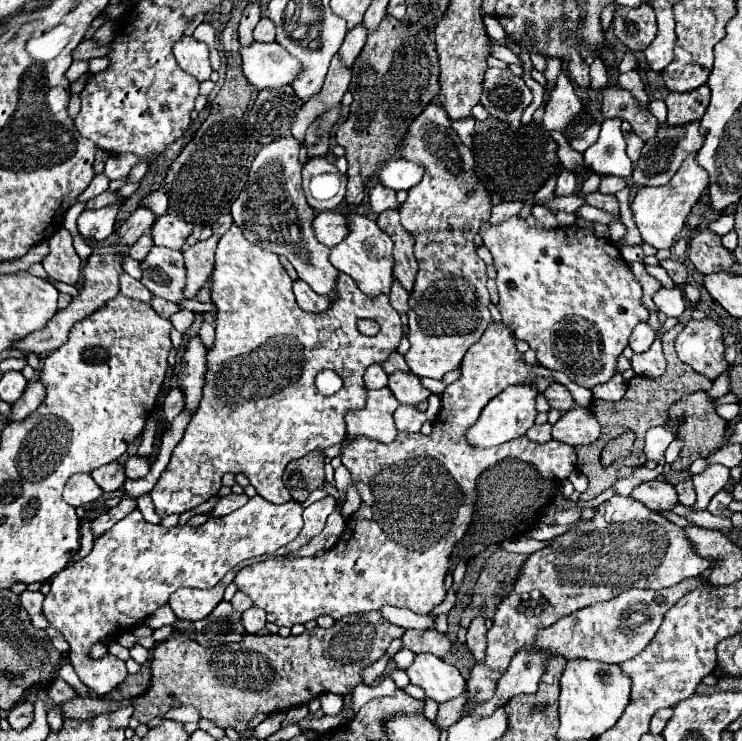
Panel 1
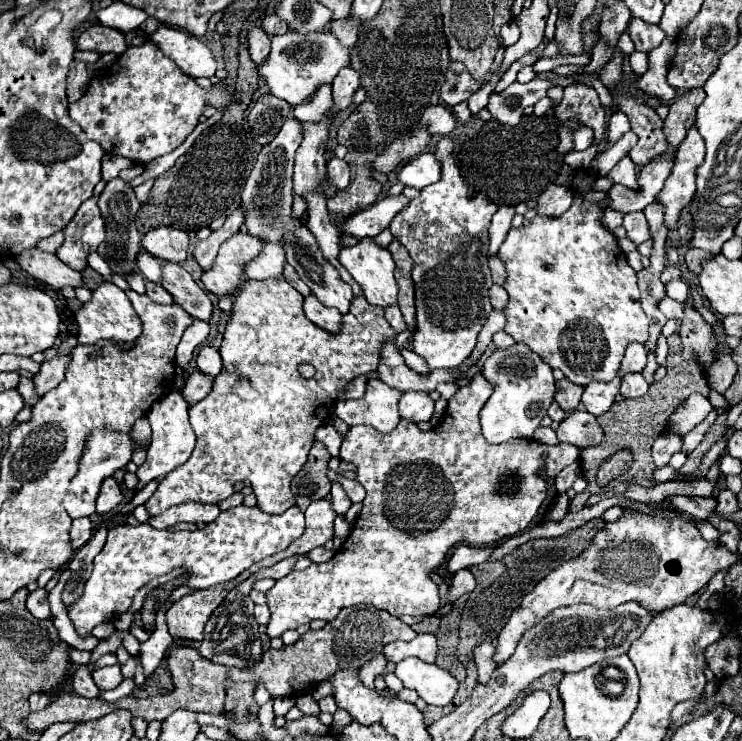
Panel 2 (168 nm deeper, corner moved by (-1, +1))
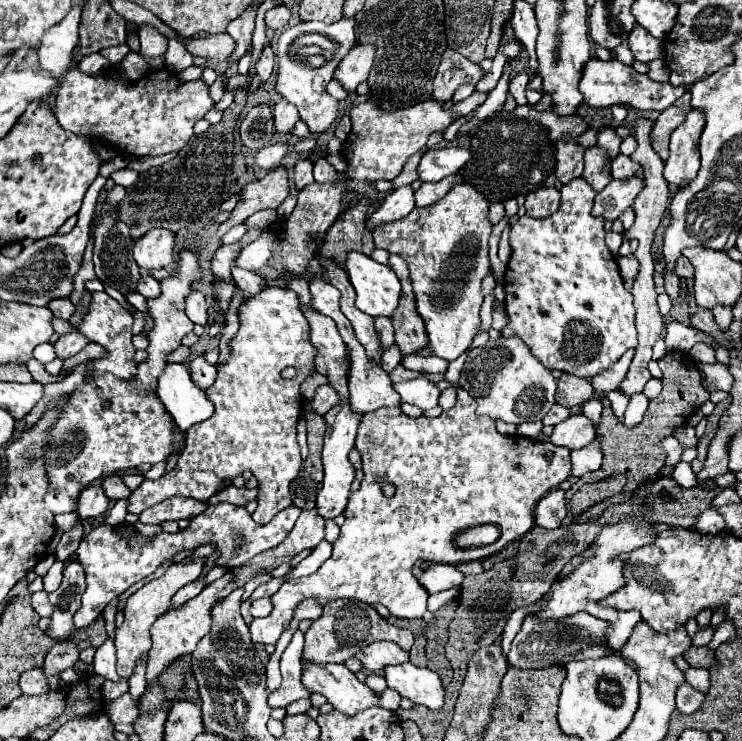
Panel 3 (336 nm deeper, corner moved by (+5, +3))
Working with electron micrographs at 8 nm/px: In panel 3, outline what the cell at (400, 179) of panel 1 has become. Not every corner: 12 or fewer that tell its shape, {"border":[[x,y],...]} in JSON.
{"border":[[464,148],[422,154],[418,180],[440,182],[470,160]]}

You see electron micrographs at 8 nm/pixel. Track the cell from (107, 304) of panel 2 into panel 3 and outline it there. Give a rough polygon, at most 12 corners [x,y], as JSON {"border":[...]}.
{"border":[[92,294],[78,332],[104,346],[44,454],[54,514],[100,476],[158,464],[174,440],[136,374],[132,314]]}

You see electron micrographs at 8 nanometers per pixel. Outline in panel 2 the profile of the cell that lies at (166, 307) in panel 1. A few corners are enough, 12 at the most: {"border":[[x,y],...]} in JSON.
{"border":[[146,280],[146,296],[158,304],[172,304],[160,284]]}

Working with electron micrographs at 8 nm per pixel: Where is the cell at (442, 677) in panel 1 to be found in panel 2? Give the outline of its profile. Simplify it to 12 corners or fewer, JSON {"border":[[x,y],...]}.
{"border":[[406,658],[394,674],[432,706],[452,702],[458,682],[436,664]]}

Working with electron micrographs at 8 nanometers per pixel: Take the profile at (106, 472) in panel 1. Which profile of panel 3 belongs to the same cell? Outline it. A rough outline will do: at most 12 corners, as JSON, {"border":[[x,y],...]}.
{"border":[[88,486],[80,494],[80,518],[98,518],[110,500],[102,486]]}

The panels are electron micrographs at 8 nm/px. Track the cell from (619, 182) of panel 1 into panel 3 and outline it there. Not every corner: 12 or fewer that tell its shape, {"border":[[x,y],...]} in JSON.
{"border":[[618,154],[612,160],[614,178],[630,178],[640,170],[628,156]]}

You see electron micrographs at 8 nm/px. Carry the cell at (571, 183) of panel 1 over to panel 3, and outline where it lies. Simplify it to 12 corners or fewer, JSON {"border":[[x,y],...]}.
{"border":[[538,188],[526,196],[532,218],[548,218],[560,206],[556,188]]}

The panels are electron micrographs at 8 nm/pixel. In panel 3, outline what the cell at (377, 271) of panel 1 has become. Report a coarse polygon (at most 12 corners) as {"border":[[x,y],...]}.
{"border":[[362,252],[344,266],[356,308],[374,318],[392,316],[400,280],[392,268]]}

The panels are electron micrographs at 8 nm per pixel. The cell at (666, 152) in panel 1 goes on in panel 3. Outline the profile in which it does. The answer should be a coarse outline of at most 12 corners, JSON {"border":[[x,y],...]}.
{"border":[[644,178],[612,180],[594,200],[594,216],[616,220]]}

